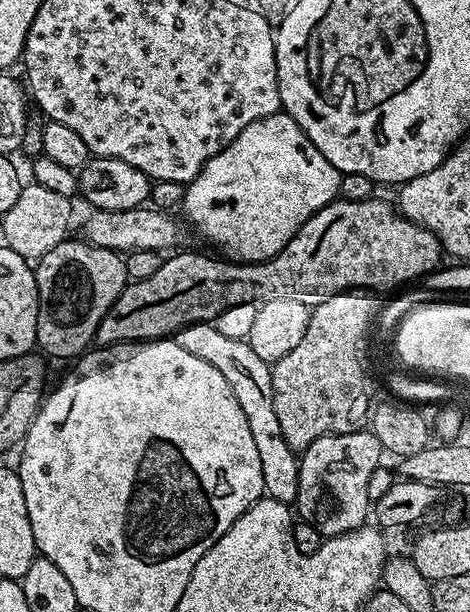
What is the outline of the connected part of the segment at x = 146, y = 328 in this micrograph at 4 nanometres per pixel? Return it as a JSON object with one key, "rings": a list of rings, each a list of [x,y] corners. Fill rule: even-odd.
{"rings":[[[370,198],[364,200],[363,202],[351,202],[350,200],[343,200],[343,199],[336,199],[333,203],[328,204],[327,206],[323,206],[323,210],[319,210],[316,214],[314,214],[311,219],[307,221],[307,223],[301,227],[299,231],[293,235],[291,238],[291,242],[287,242],[287,246],[278,254],[278,256],[273,256],[269,260],[266,260],[259,264],[246,264],[244,262],[234,262],[232,259],[229,258],[220,258],[221,260],[216,260],[213,256],[204,256],[201,252],[181,252],[178,251],[176,254],[178,256],[173,256],[170,258],[162,259],[161,265],[159,266],[159,270],[155,270],[155,274],[151,274],[151,278],[143,278],[142,280],[135,280],[129,283],[126,283],[125,289],[121,291],[119,294],[119,298],[115,298],[115,302],[111,306],[111,310],[107,310],[107,314],[104,316],[103,319],[99,322],[99,326],[97,327],[97,335],[95,337],[96,343],[101,346],[108,346],[110,344],[123,344],[126,342],[140,342],[143,340],[159,340],[165,337],[168,337],[170,334],[176,333],[177,329],[185,327],[187,324],[196,324],[198,322],[213,322],[216,321],[217,315],[222,312],[223,310],[227,310],[231,306],[239,306],[240,304],[255,304],[255,305],[262,305],[267,300],[274,300],[275,298],[295,298],[295,302],[303,302],[304,304],[308,304],[310,306],[318,304],[319,302],[323,302],[327,298],[331,298],[335,294],[339,294],[340,292],[347,292],[350,290],[378,290],[377,288],[397,288],[400,289],[402,286],[408,285],[410,282],[417,282],[424,278],[429,273],[433,272],[434,269],[438,267],[442,263],[441,256],[443,257],[443,249],[439,241],[437,241],[437,236],[435,234],[431,234],[431,230],[427,230],[423,225],[415,223],[413,220],[408,220],[405,216],[401,215],[400,211],[392,203],[389,204],[385,200],[377,200],[378,198]]]}

